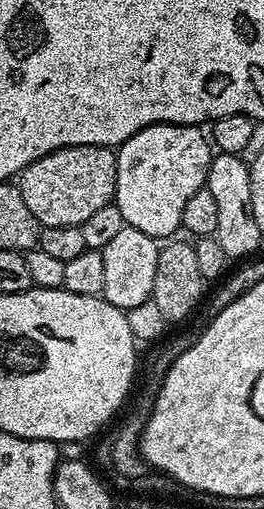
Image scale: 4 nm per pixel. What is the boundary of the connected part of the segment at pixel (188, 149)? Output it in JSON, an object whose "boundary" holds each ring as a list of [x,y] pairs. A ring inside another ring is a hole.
{"boundary":[[[152,124],[116,152],[116,199],[125,225],[153,238],[175,237],[186,201],[205,187],[213,145],[199,127],[190,124]]]}

